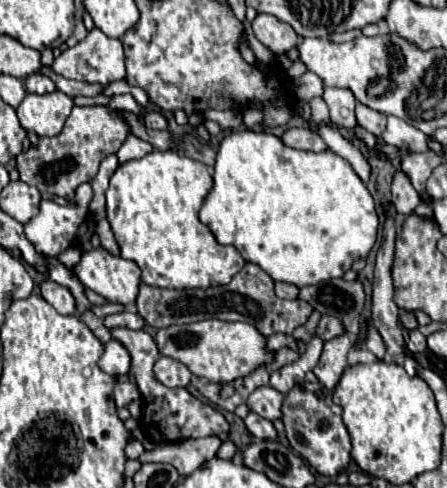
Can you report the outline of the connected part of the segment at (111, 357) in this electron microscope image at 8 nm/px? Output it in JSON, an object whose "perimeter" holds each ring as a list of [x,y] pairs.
{"perimeter":[[[110,340],[104,346],[104,354],[98,360],[98,366],[106,374],[110,374],[114,378],[122,376],[122,374],[128,374],[128,370],[130,370],[130,354],[118,340]]]}

